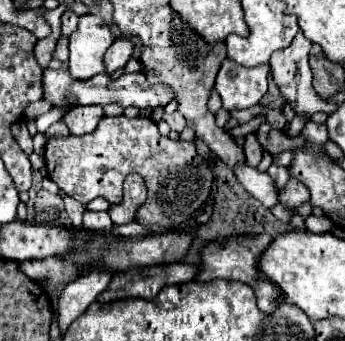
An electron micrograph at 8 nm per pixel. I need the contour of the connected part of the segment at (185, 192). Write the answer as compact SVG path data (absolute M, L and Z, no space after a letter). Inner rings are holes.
M104 116L96 130L84 136L68 136L68 138L50 138L44 152L48 176L74 200L88 204L94 198L106 198L110 204L122 202L122 184L128 174L140 174L148 188L146 204L142 204L136 212L136 222L144 226L160 226L160 228L176 228L184 224L194 212L198 212L212 192L214 170L212 166L196 166L196 146L194 142L170 140L160 136L156 122L144 116L126 118L126 116Z

